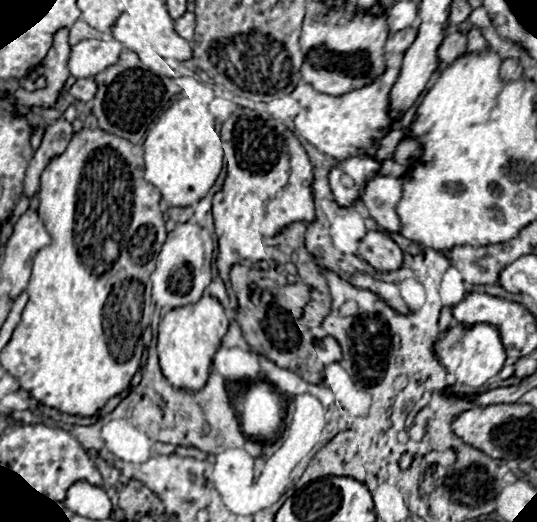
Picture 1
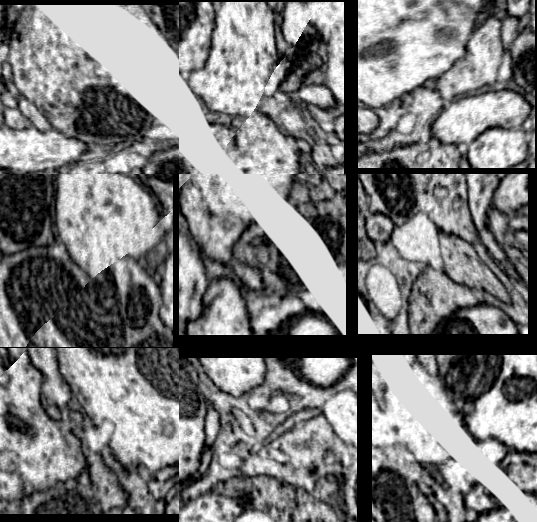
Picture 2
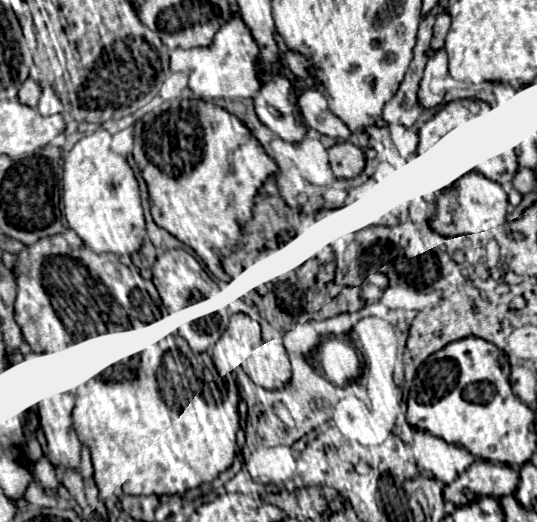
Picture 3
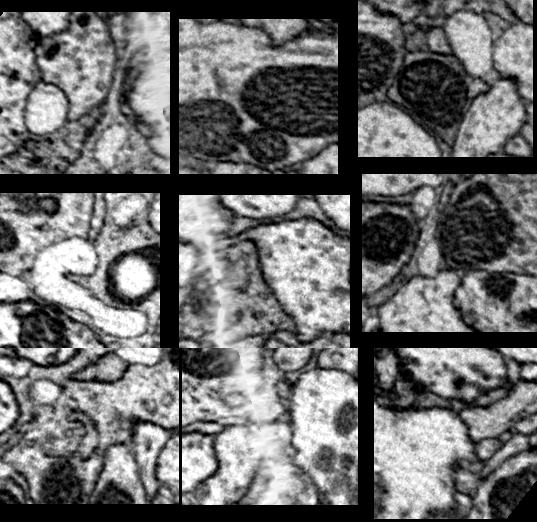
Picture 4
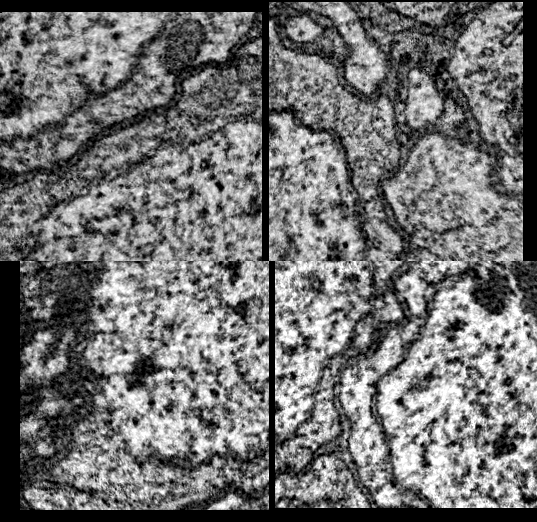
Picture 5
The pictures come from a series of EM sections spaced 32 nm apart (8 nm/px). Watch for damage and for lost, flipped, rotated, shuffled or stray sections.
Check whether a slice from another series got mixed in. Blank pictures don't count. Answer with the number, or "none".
5

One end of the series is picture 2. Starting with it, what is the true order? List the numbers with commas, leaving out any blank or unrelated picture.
2, 4, 1, 3

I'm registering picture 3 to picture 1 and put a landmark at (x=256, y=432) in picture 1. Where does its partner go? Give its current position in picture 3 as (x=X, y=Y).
(x=344, y=375)

